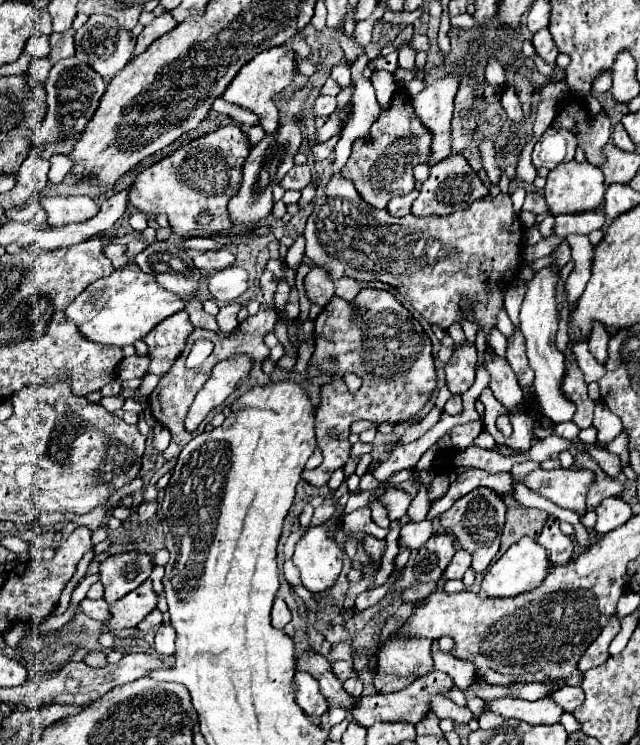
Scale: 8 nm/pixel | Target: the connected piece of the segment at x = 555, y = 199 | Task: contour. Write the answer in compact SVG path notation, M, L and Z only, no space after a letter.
M572 160L568 164L562 164L554 170L550 170L546 180L548 182L546 182L546 188L544 188L544 196L546 196L548 208L554 216L558 216L558 214L580 214L580 212L586 212L586 210L598 210L598 206L604 200L604 192L606 192L604 176L590 162L578 164L578 162Z

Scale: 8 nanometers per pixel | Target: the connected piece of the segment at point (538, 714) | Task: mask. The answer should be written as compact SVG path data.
M548 696L536 702L498 698L498 700L488 702L488 708L504 718L518 718L528 724L556 724L562 714L562 710Z

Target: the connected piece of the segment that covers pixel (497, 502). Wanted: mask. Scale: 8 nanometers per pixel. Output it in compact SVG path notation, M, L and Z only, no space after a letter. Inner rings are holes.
M478 488L466 496L458 498L458 502L454 502L454 506L440 516L440 526L450 536L454 536L466 552L472 554L474 572L484 572L500 548L504 516L506 516L506 504L504 504L502 496L494 494L494 490Z

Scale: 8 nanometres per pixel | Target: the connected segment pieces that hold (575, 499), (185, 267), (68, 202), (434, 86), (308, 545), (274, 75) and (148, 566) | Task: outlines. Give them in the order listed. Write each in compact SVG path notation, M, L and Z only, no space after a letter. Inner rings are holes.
M556 468L556 470L534 470L528 474L524 484L548 498L550 502L570 508L578 514L586 512L586 494L588 488L594 484L594 472L592 470L566 470L566 468Z
M152 242L144 252L140 252L136 256L134 262L140 266L142 272L154 274L156 282L160 282L166 290L170 290L170 292L186 298L184 310L190 314L190 322L192 322L194 328L206 328L206 330L214 330L214 332L218 330L216 318L210 316L210 314L206 314L204 308L202 308L202 302L198 300L198 282L200 282L202 274L200 274L200 270L192 262L192 258L184 250L180 250L178 246L166 244L166 242Z
M90 196L42 198L42 208L48 212L50 226L66 226L72 222L86 222L94 214L98 214L98 206Z
M458 72L444 74L426 86L420 94L412 96L414 110L422 124L434 134L430 166L450 156L450 118L454 110L454 96L458 92Z
M336 516L320 526L308 526L302 538L296 542L294 564L302 574L304 586L312 594L324 594L336 582L344 552L332 538L336 532Z
M286 44L270 48L270 50L254 56L246 66L242 66L242 70L238 72L238 78L234 78L234 82L230 82L230 86L226 88L226 94L222 94L222 100L258 114L260 126L266 130L266 134L272 134L278 128L278 110L272 104L272 96L278 94L280 90L284 90L292 82L294 58L296 58L294 50Z
M120 552L100 562L100 582L104 584L104 600L108 604L126 596L148 580L154 568L154 560L144 552Z

